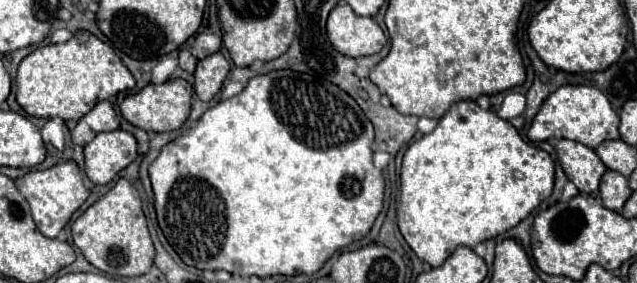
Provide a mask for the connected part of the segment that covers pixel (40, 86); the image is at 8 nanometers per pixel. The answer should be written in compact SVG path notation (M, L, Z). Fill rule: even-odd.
M88 31L74 33L74 37L62 45L44 45L26 55L20 61L16 81L16 99L28 115L44 119L60 117L64 121L78 121L92 111L98 101L110 99L136 85L132 73L124 67L112 47Z

